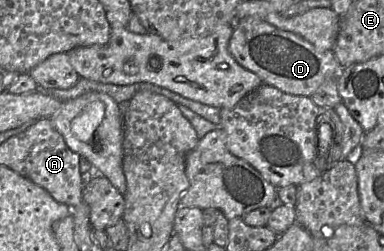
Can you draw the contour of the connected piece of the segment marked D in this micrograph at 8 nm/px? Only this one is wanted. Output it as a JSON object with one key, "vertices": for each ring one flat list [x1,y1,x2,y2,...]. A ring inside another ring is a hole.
{"vertices":[[247,17,234,24,229,52,245,69,255,73,264,84,285,93,311,96,330,78,340,77,342,66,333,50,319,50,302,36,280,29,256,17]]}

